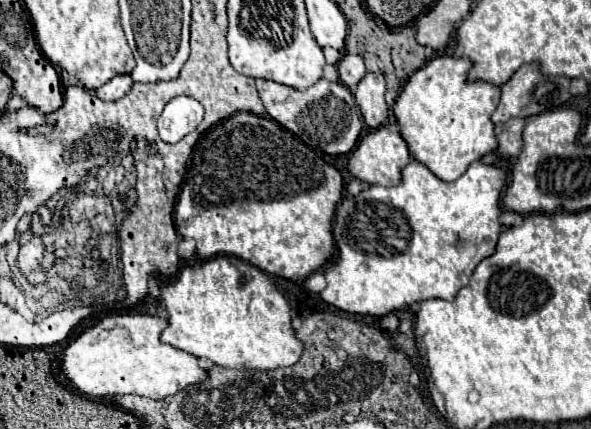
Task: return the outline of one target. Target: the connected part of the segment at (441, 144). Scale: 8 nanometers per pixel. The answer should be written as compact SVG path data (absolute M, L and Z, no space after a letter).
M437 56L407 80L393 106L411 156L445 182L457 180L471 162L481 160L499 146L491 114L499 104L501 88L483 80L467 82L469 70L471 62L467 58Z

